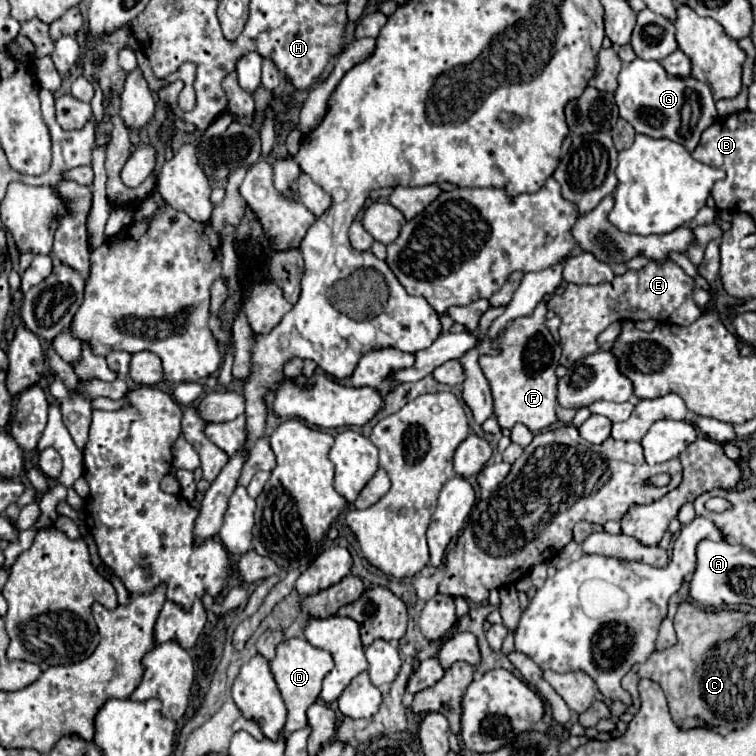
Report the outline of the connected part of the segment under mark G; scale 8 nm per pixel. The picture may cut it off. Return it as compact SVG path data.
M635 58L619 72L619 88L615 90L615 102L619 116L629 122L637 134L651 138L667 138L683 144L689 152L695 150L705 128L717 120L715 100L711 88L693 76L677 78L669 76L665 68L655 60Z

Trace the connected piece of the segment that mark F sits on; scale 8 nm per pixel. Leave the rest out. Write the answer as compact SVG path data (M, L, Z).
M545 302L537 304L535 312L527 318L513 320L497 340L497 354L479 356L479 366L489 380L495 418L501 428L513 428L517 422L525 424L531 432L539 432L557 422L555 400L557 400L557 376L555 370L561 358L561 346L555 342L545 326Z

